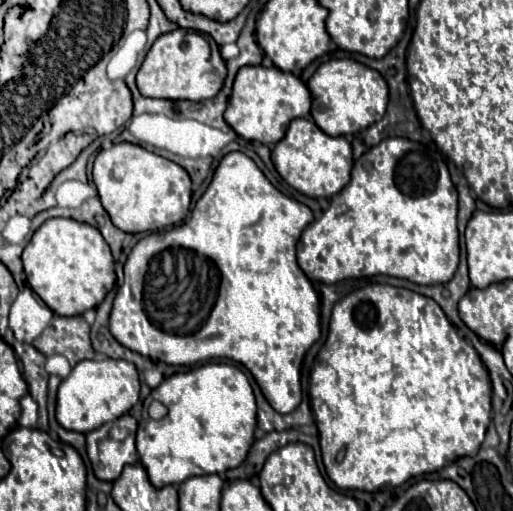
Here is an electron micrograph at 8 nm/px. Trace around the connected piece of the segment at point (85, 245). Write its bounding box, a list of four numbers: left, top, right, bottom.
[22,220,116,316]

